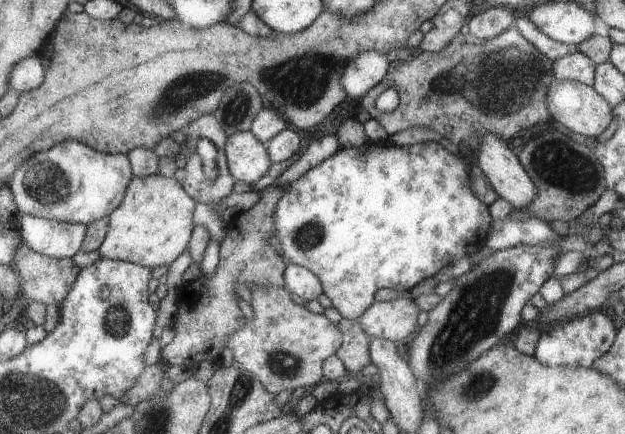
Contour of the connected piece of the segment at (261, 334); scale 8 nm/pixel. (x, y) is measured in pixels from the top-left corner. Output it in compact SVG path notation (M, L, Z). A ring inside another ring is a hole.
M250 284L254 319L243 317L243 326L229 337L234 365L252 372L270 393L312 387L322 379L322 363L337 353L344 341L341 329L324 314L306 311L288 301L288 290Z

